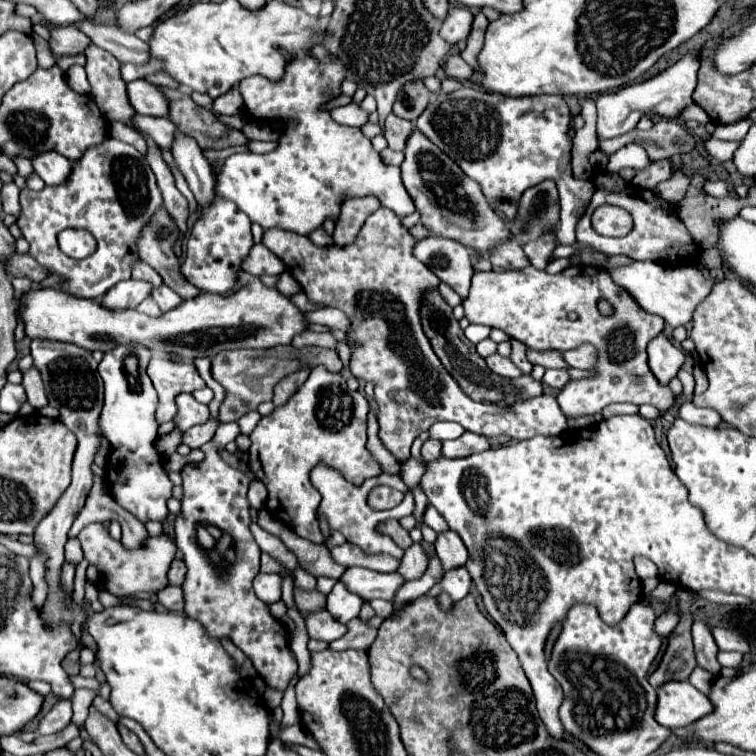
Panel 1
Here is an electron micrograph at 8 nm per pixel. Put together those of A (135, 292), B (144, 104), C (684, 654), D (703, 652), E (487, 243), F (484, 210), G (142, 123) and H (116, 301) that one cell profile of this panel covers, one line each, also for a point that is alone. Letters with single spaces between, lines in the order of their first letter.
A H
B
C
D
E F
G

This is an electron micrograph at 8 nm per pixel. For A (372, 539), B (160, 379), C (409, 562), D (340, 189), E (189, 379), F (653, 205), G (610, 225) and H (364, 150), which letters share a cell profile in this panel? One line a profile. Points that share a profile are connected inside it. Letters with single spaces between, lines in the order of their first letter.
A
B E
C
D H
F
G

